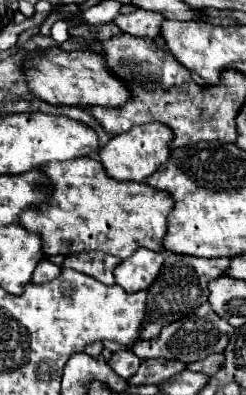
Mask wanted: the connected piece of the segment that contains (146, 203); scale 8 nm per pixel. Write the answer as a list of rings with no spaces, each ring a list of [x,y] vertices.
[[[96,158],[50,162],[50,166],[42,166],[42,172],[50,176],[54,196],[38,210],[22,212],[20,224],[42,234],[44,252],[48,256],[100,250],[124,260],[140,246],[154,252],[164,250],[162,238],[166,236],[168,214],[174,208],[170,194],[154,190],[148,184],[114,180]]]

